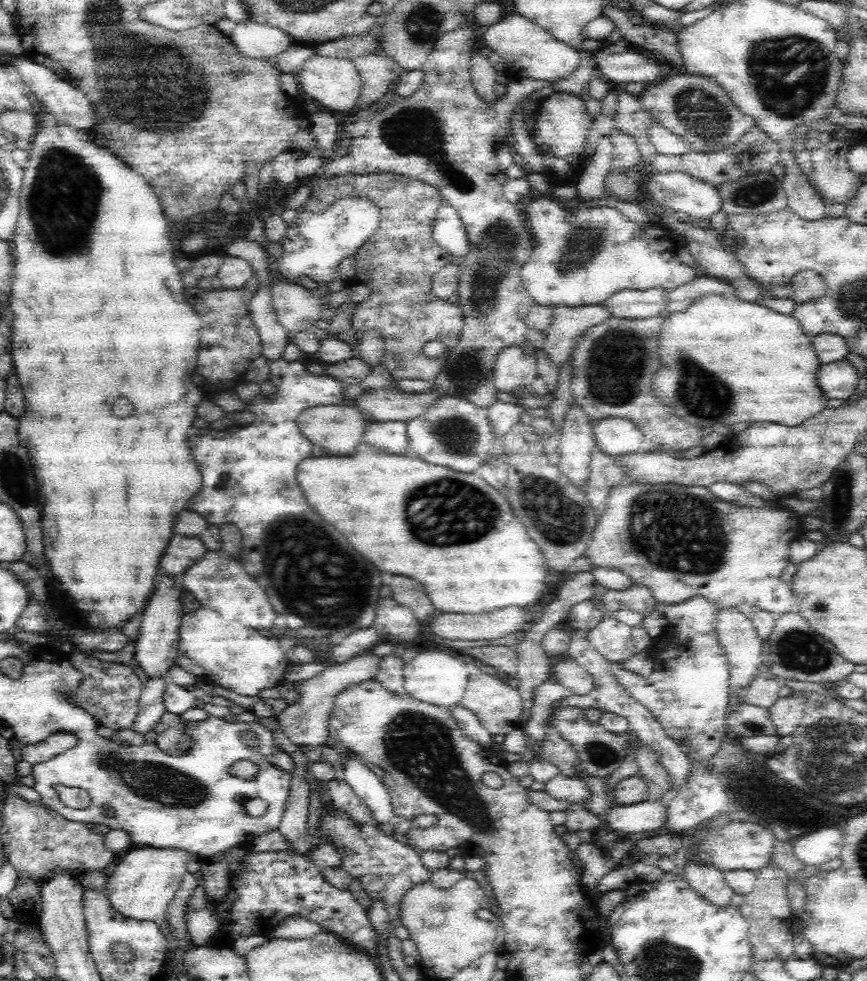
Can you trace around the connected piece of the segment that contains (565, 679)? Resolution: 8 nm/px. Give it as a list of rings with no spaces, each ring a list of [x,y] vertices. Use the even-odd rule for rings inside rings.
[[[574,659],[554,660],[552,665],[552,681],[562,684],[572,694],[588,694],[594,688],[594,677]]]

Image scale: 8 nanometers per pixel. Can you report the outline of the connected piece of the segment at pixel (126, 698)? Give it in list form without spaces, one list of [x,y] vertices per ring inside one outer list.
[[[74,651],[66,657],[72,666],[83,674],[82,682],[75,691],[68,691],[67,698],[88,713],[92,713],[100,725],[112,728],[112,731],[130,729],[139,711],[139,700],[144,684],[134,673],[133,665],[120,662],[104,662],[90,658],[80,651]]]

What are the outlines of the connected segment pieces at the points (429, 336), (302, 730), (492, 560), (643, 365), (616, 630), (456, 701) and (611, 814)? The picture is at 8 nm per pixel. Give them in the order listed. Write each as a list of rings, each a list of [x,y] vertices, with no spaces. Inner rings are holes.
[[[382,172],[376,175],[350,173],[345,176],[332,177],[322,175],[313,181],[310,196],[302,210],[321,213],[342,197],[366,197],[378,207],[378,213],[380,213],[377,231],[372,233],[372,236],[360,246],[358,252],[353,256],[354,269],[356,269],[355,282],[365,284],[371,290],[371,294],[354,309],[352,316],[354,335],[359,339],[372,329],[380,331],[380,335],[385,340],[385,352],[388,355],[385,362],[392,374],[392,379],[433,382],[442,372],[446,362],[446,353],[458,342],[463,326],[463,313],[458,301],[437,299],[431,294],[433,276],[440,268],[453,262],[453,256],[444,251],[432,239],[432,226],[436,212],[443,203],[442,197],[438,189],[430,184],[391,173]],[[434,340],[445,344],[445,352],[436,358],[426,357],[424,346]]]
[[[362,654],[362,656],[356,656],[344,664],[328,667],[310,679],[297,682],[289,682],[284,679],[284,684],[286,683],[284,692],[296,689],[300,693],[300,700],[277,709],[275,714],[280,730],[284,732],[292,744],[298,745],[303,749],[325,745],[329,736],[328,723],[335,696],[338,696],[340,691],[346,690],[351,686],[356,686],[365,680],[374,679],[380,662],[382,662],[382,658],[374,654]]]
[[[362,441],[352,455],[345,457],[332,455],[312,456],[301,460],[296,469],[296,478],[301,491],[304,492],[308,507],[312,506],[312,508],[316,510],[316,514],[320,514],[328,524],[336,526],[336,530],[348,538],[348,542],[352,544],[352,548],[354,548],[356,552],[360,552],[366,560],[370,560],[370,562],[372,562],[378,570],[382,570],[382,572],[408,576],[408,578],[414,578],[416,582],[420,582],[420,585],[426,588],[432,606],[434,606],[436,610],[440,610],[440,612],[484,614],[484,612],[492,612],[492,610],[500,610],[500,608],[508,608],[508,606],[530,608],[530,606],[538,604],[538,601],[543,596],[546,587],[546,576],[548,576],[548,568],[540,548],[530,539],[525,527],[512,511],[506,497],[500,494],[498,490],[490,488],[477,472],[458,472],[450,468],[430,464],[424,459],[412,457],[410,454],[388,454],[386,451],[382,451],[382,449],[378,447],[372,447],[372,445]]]
[[[662,316],[646,318],[646,319],[620,319],[617,317],[612,317],[610,320],[602,324],[592,325],[592,328],[589,328],[581,338],[578,339],[573,351],[571,352],[571,369],[573,375],[570,379],[571,391],[573,394],[574,402],[578,403],[591,419],[600,420],[606,417],[618,417],[631,420],[639,429],[640,432],[643,432],[647,444],[661,444],[666,448],[671,448],[671,450],[680,450],[686,452],[692,446],[696,446],[698,442],[701,441],[701,438],[706,434],[706,429],[700,426],[694,426],[681,418],[678,418],[665,404],[662,404],[657,400],[656,395],[652,390],[653,376],[656,372],[656,369],[659,367],[660,361],[657,359],[657,344],[658,344],[658,335],[660,334],[660,329],[662,328],[662,323],[664,323]]]
[[[606,613],[602,620],[589,630],[588,640],[610,664],[624,663],[635,655],[631,628]]]
[[[423,648],[419,650],[416,658],[404,666],[403,687],[406,694],[413,699],[450,710],[456,705],[460,705],[471,671],[468,659],[462,654],[458,654],[456,650]]]
[[[645,801],[636,804],[615,804],[606,813],[603,829],[617,832],[652,832],[666,824],[666,804]]]

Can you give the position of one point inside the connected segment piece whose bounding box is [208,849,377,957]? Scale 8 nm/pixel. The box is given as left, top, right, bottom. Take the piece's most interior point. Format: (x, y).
(274, 885)

